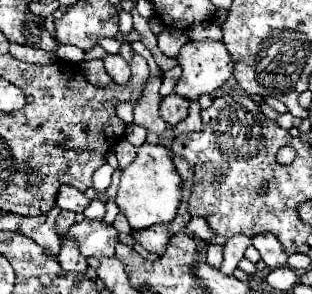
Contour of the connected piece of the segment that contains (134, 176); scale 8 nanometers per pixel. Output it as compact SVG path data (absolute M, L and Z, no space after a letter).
M142 144L136 160L122 170L122 180L116 196L120 212L128 216L132 230L144 230L154 224L166 224L174 220L176 208L182 200L182 178L174 168L170 152L160 144Z

